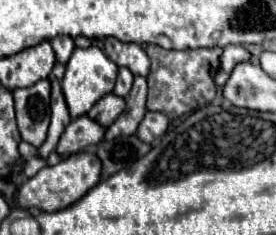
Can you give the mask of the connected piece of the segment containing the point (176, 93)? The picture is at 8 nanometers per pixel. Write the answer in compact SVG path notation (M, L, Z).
M148 45L146 49L150 57L150 73L148 73L148 111L166 113L168 119L182 117L184 113L196 111L208 105L216 97L214 75L220 69L222 49L186 49L186 51L168 51L158 45Z

